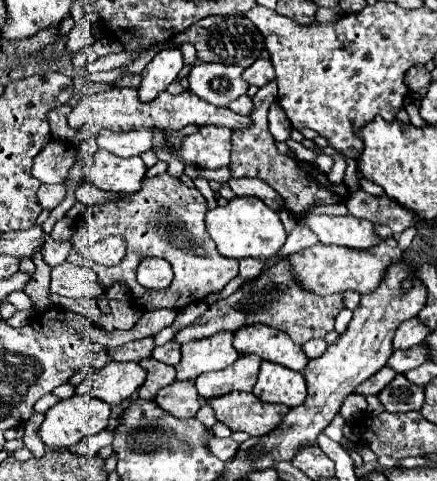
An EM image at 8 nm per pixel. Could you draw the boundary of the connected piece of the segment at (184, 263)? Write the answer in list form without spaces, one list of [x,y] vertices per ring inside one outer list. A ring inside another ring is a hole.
[[[169,174],[145,178],[141,190],[131,196],[125,196],[125,200],[93,206],[91,214],[77,224],[77,230],[71,238],[73,246],[77,248],[77,246],[93,246],[107,236],[121,236],[127,242],[127,252],[123,260],[117,266],[107,268],[83,254],[77,254],[75,250],[67,256],[67,262],[93,270],[99,278],[99,284],[105,290],[111,288],[115,282],[125,284],[131,290],[133,302],[143,310],[155,308],[181,310],[191,302],[203,300],[209,292],[223,290],[223,286],[229,284],[239,272],[237,260],[229,260],[217,252],[213,240],[205,230],[203,222],[205,214],[207,214],[205,198],[197,188],[187,188],[179,178],[173,178]],[[145,256],[159,256],[171,264],[175,278],[169,288],[147,290],[141,284],[137,284],[135,268],[139,260]]]

